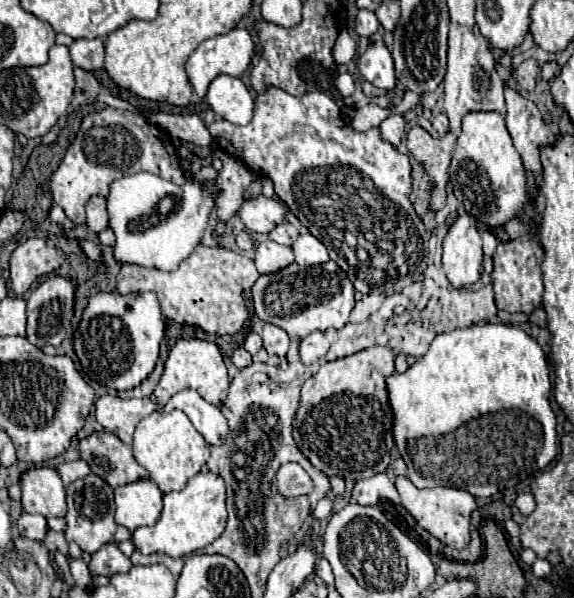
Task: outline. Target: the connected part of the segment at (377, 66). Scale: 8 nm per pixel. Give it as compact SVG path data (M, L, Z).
M375 39L373 43L369 43L369 49L365 49L365 53L359 57L359 71L379 89L391 91L395 87L391 51L387 49L383 39Z

